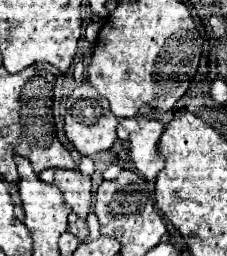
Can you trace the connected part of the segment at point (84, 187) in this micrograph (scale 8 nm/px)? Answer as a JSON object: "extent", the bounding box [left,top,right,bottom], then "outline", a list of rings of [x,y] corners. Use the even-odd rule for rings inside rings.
{"extent":[40,168,92,218],"outline":[[[48,168],[40,172],[40,180],[56,184],[62,192],[72,210],[80,216],[86,218],[90,210],[90,198],[92,198],[92,180],[84,176],[78,168],[74,170],[64,170],[64,168]]]}

